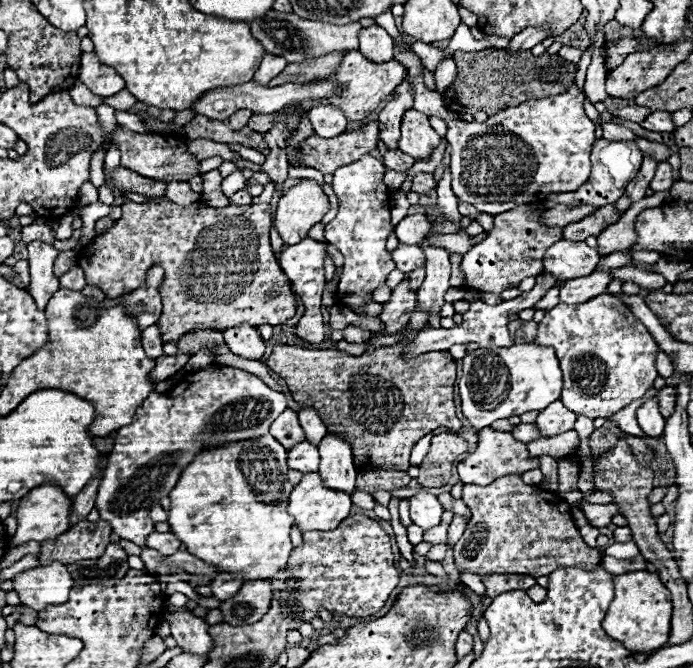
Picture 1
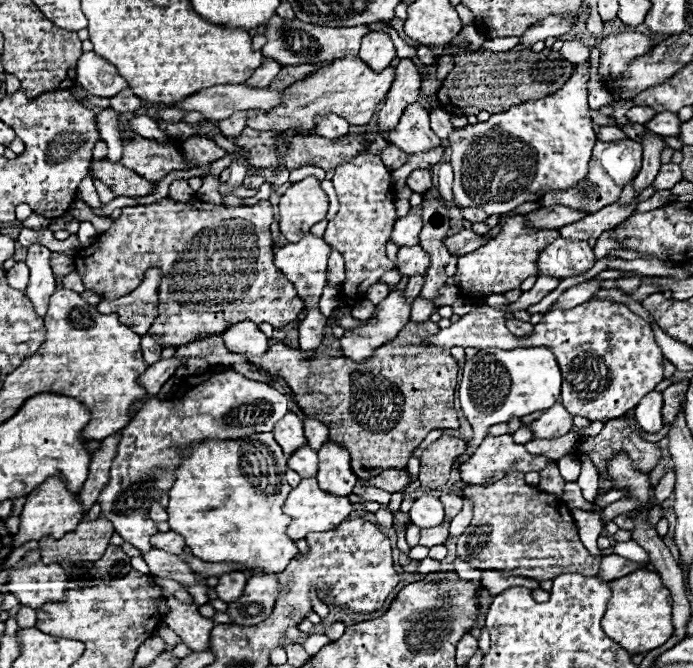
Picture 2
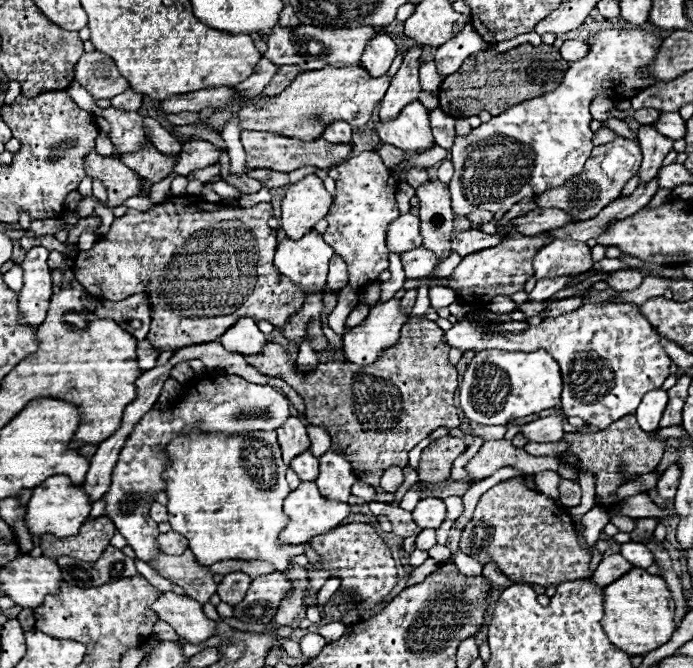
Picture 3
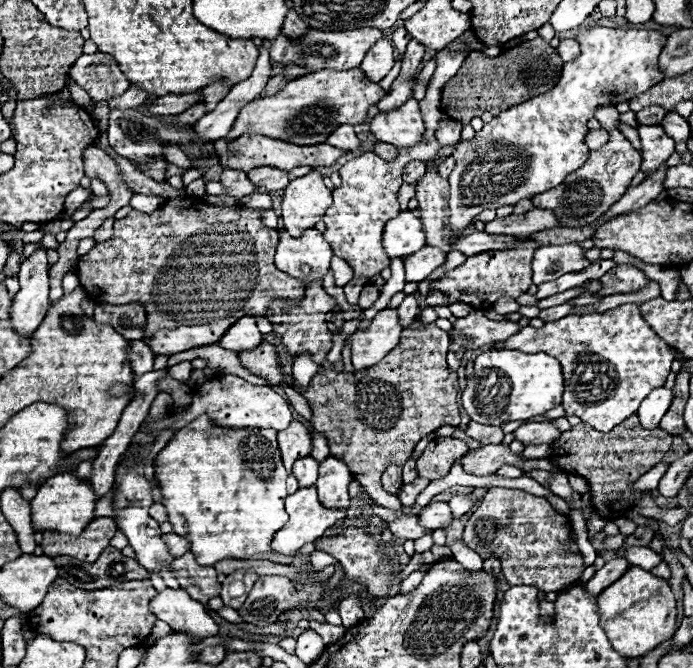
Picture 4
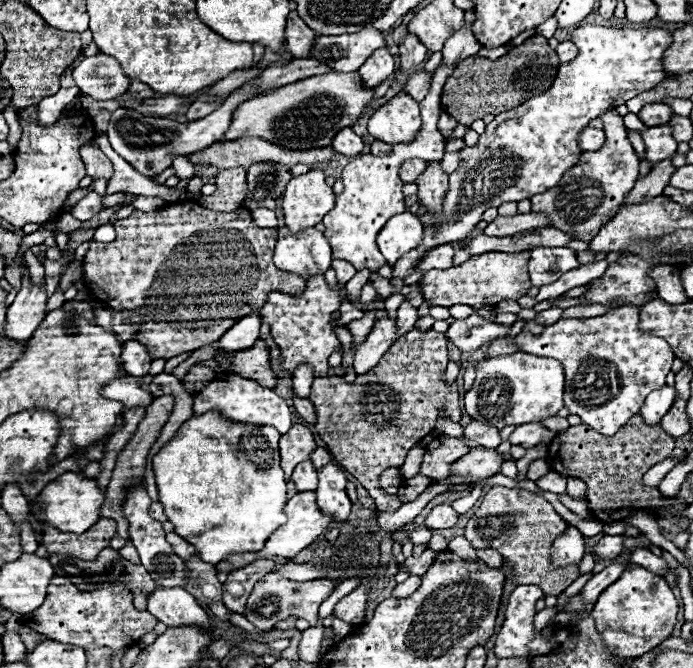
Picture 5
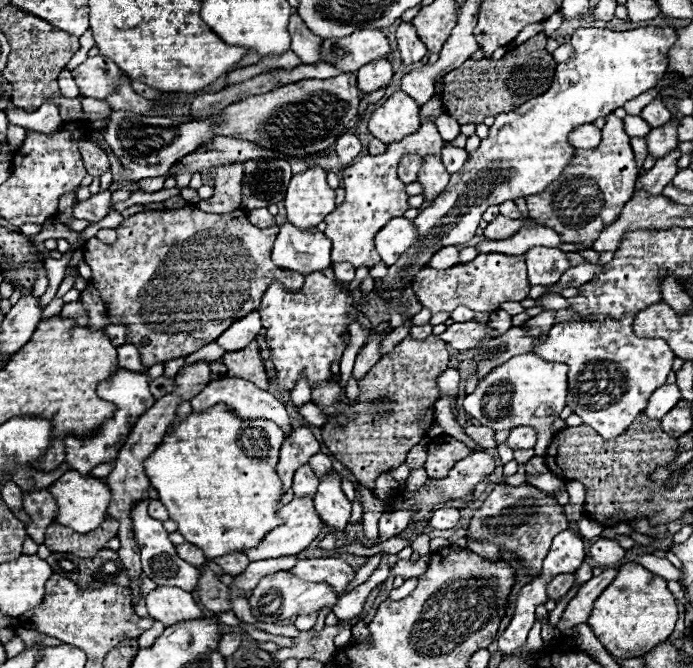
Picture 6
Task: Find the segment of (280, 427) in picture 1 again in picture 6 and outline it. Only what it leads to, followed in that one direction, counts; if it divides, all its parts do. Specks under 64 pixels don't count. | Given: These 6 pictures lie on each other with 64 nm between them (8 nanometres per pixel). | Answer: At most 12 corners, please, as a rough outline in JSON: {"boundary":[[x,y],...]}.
{"boundary":[[300,426],[282,442],[276,472],[284,490],[292,474],[320,452],[314,434]]}

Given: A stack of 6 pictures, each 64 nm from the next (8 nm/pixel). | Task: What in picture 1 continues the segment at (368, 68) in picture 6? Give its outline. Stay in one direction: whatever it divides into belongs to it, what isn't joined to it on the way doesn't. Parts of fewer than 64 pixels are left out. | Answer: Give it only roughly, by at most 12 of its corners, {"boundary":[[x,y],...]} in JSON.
{"boundary":[[378,24],[358,32],[360,52],[372,62],[394,56],[392,36]]}

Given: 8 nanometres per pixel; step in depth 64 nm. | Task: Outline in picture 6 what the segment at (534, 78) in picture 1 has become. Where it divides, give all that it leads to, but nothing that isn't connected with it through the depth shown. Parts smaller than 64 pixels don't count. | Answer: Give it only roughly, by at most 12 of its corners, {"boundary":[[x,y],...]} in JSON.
{"boundary":[[538,34],[500,60],[448,72],[444,112],[480,124],[546,92],[556,68]]}

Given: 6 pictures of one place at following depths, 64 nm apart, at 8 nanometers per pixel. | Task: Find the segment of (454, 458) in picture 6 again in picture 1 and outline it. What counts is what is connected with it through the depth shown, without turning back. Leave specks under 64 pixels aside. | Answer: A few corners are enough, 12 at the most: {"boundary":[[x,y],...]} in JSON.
{"boundary":[[456,432],[432,436],[432,448],[416,478],[440,488],[452,476],[454,460],[468,450]]}

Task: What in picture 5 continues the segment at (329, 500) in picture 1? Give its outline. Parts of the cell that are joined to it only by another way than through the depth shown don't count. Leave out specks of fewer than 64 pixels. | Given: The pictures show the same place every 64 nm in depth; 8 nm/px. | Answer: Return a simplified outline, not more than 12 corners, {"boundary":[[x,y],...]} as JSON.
{"boundary":[[314,492],[294,494],[262,556],[294,558],[332,522]]}

